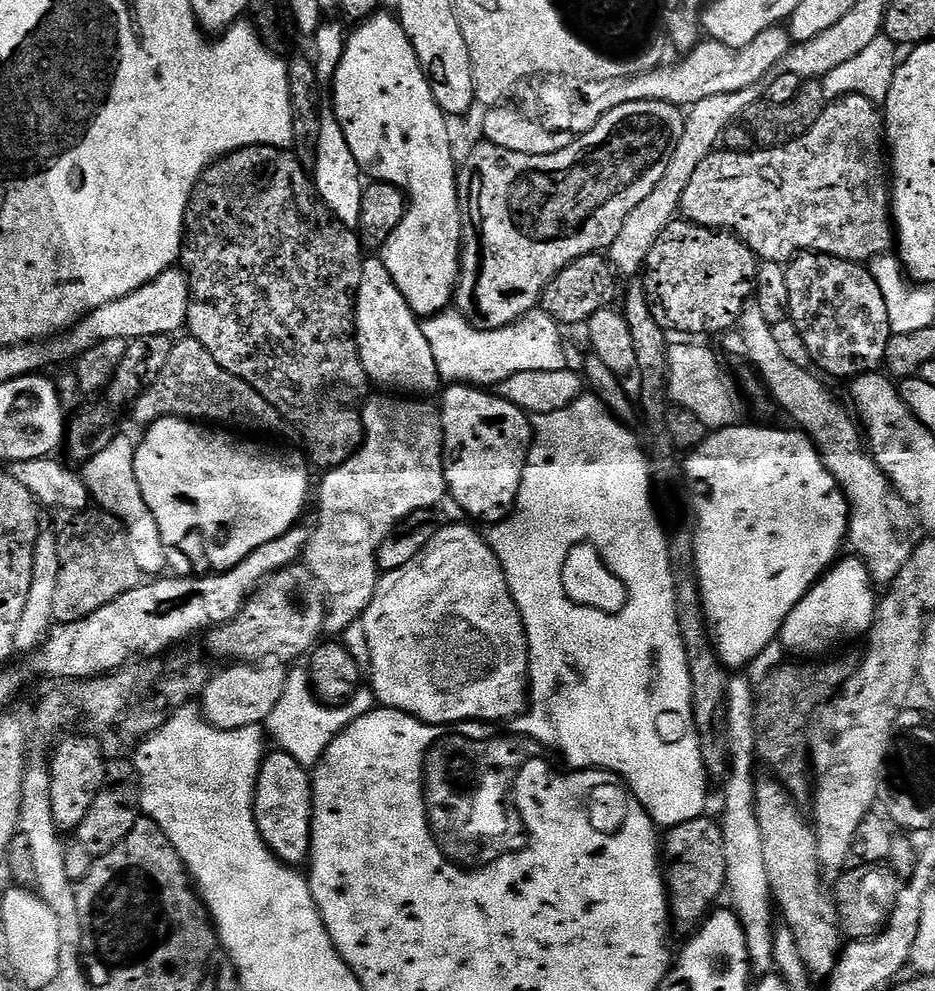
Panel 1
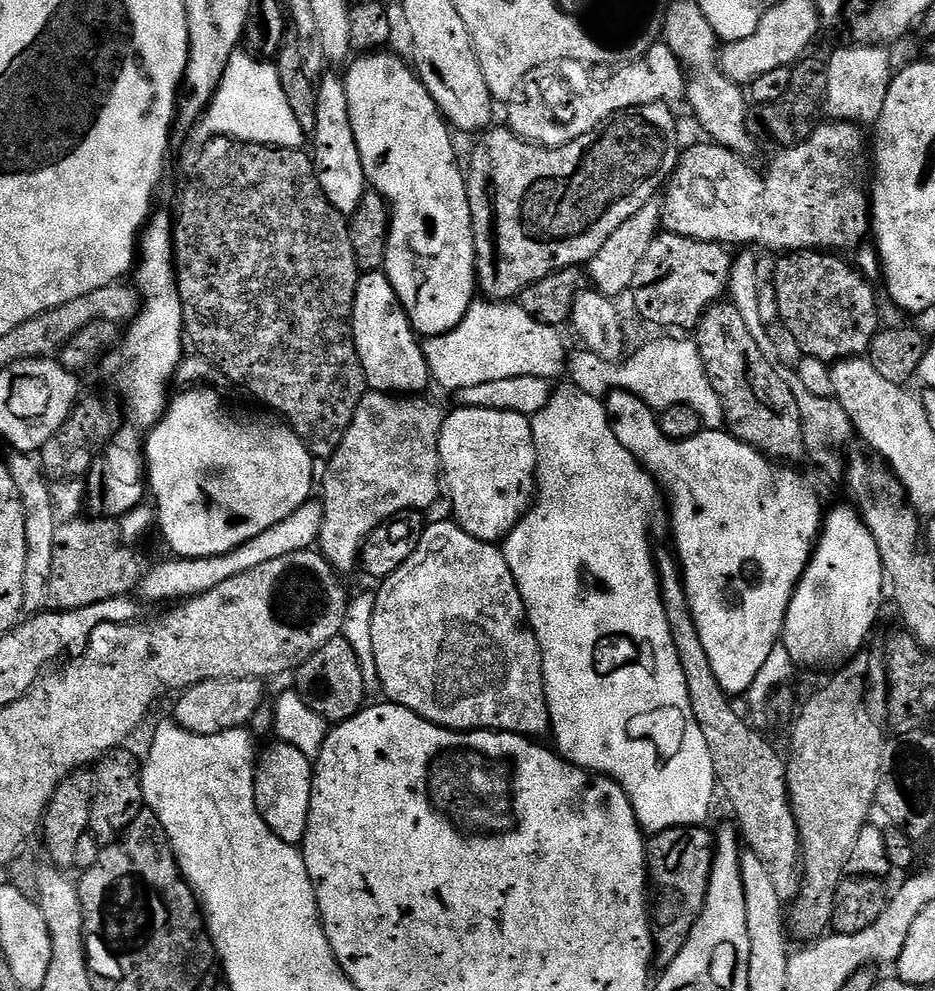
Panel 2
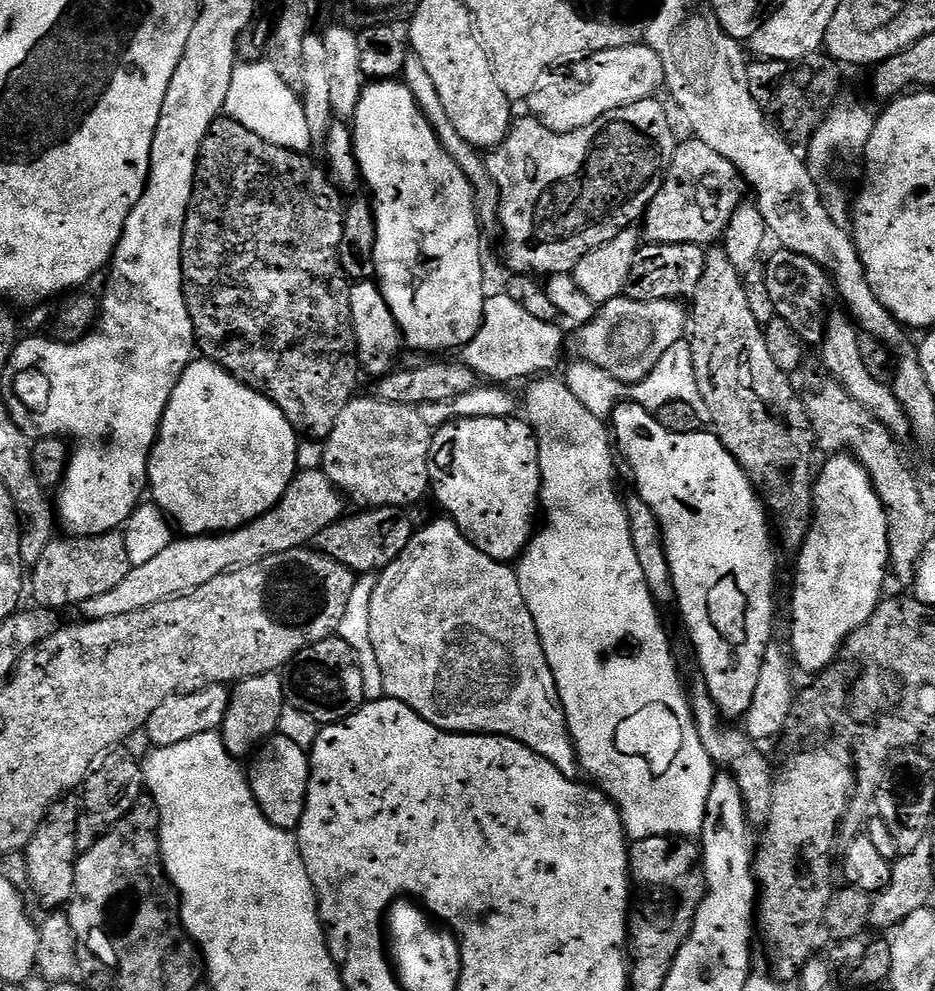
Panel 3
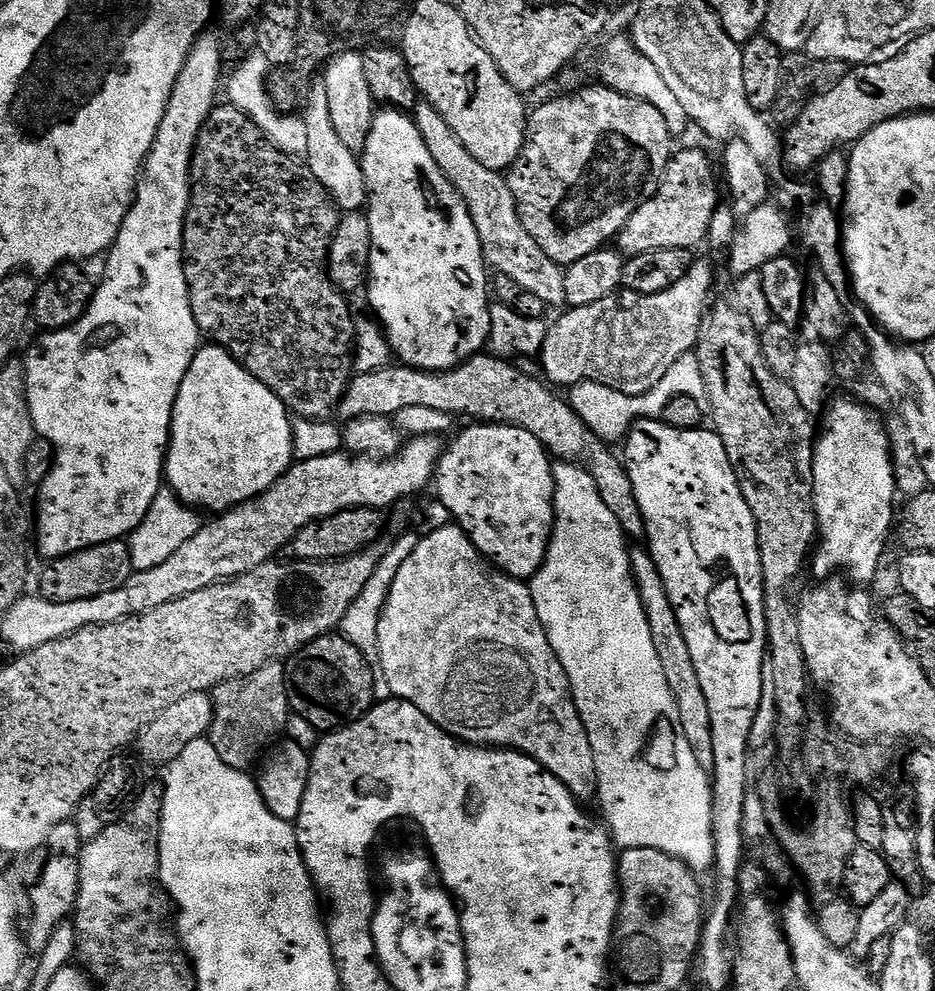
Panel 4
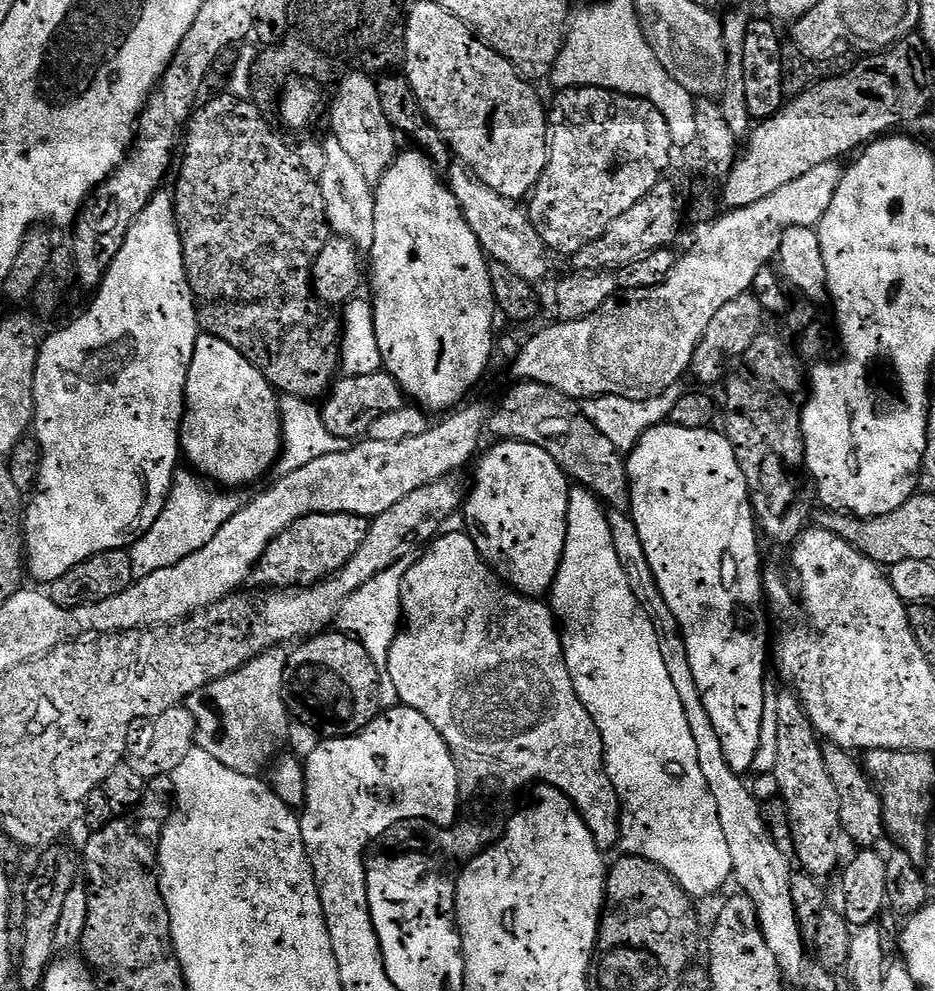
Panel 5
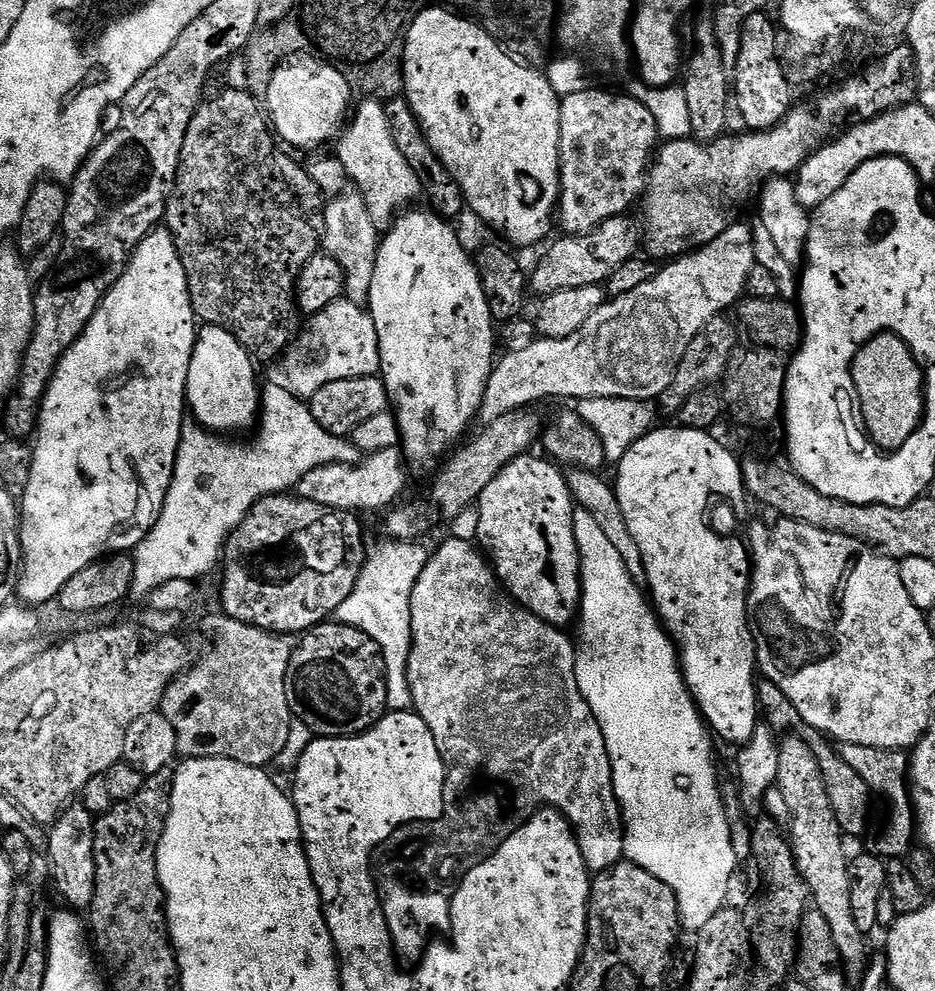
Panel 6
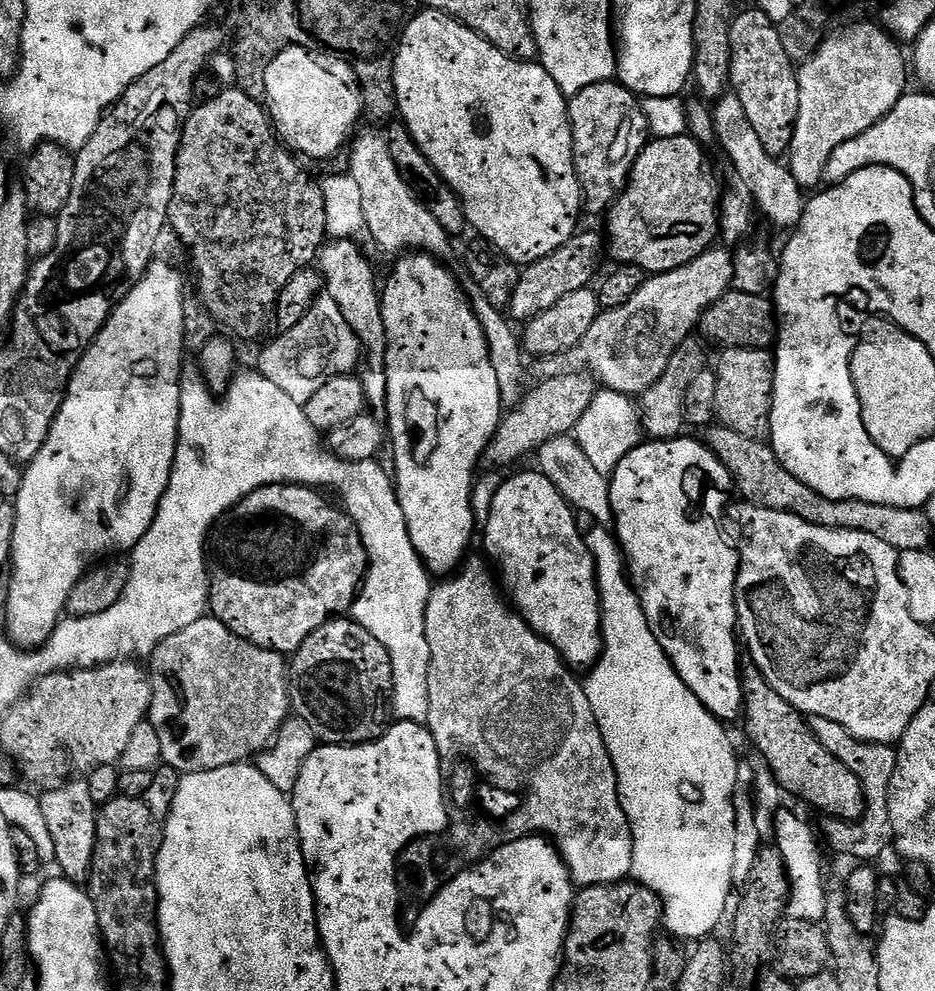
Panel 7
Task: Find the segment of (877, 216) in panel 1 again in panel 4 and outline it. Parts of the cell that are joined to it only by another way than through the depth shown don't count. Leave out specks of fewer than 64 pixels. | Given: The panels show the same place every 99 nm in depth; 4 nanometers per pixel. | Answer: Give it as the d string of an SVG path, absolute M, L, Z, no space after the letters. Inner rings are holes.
M684 148L681 152L679 149L669 162L668 169L664 171L660 189L648 200L641 200L628 220L628 225L616 237L615 247L625 257L646 254L650 250L670 250L671 248L696 250L699 244L703 245L707 241L711 219L714 218L717 204L722 200L720 188L716 185L716 176L718 180L717 169L716 172L712 169L712 160L706 153L699 152L696 148Z

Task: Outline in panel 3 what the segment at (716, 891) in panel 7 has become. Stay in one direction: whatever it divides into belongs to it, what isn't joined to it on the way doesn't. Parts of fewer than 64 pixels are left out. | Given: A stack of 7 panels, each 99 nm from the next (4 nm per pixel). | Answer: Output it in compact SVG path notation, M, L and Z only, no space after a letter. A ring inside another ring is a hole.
M544 374L533 379L524 396L522 394L522 416L527 423L532 425L538 442L540 455L540 503L542 505L542 520L544 524L533 535L532 541L524 549L524 555L519 557L514 571L518 578L518 586L522 590L522 598L526 598L526 606L534 618L534 626L538 630L538 638L544 642L546 662L550 662L550 670L556 679L560 701L566 714L568 729L576 747L576 759L586 773L593 776L602 791L608 795L609 800L620 810L624 819L624 831L633 841L645 840L651 836L667 836L669 838L696 838L699 837L704 819L706 818L706 802L710 798L710 786L714 775L714 765L710 754L702 746L698 738L696 723L692 717L692 707L689 697L684 697L686 688L680 685L680 672L676 669L676 660L672 657L672 644L668 641L668 632L660 621L661 609L652 596L650 586L646 582L646 574L642 574L642 562L638 562L638 554L634 550L634 542L630 534L628 509L625 501L620 500L616 493L616 460L612 457L613 441L610 439L609 429L605 421L586 410L568 389L563 379L554 378L555 375Z

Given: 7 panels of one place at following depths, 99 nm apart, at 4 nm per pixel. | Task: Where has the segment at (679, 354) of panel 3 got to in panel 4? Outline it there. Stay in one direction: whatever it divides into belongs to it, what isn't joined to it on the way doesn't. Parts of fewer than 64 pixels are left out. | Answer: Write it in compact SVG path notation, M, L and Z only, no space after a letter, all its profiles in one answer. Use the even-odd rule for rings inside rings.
M695 351L678 358L678 362L674 362L674 366L670 366L670 370L666 370L666 378L662 378L662 382L658 382L658 386L654 386L654 390L650 390L646 394L637 396L622 394L610 386L599 384L593 380L584 380L580 384L571 385L569 392L572 393L567 393L566 399L578 414L578 418L582 418L582 422L586 422L589 430L609 446L616 446L619 440L621 443L639 420L663 417L666 402L679 396L694 398L694 402L698 402L698 406L702 406L705 414L712 411L710 394L706 394L706 378L702 378L702 366L698 362Z

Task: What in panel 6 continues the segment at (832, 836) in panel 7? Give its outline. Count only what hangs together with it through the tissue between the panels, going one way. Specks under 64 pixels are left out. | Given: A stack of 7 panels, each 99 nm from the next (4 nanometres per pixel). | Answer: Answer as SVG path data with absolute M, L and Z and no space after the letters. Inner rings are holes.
M853 744L839 745L840 757L846 762L850 762L850 767L866 782L866 786L871 790L873 797L884 799L884 804L888 808L896 808L896 816L888 816L884 820L884 825L880 828L880 837L873 842L870 848L871 855L881 858L904 858L910 851L908 843L914 840L914 809L910 799L910 784L907 778L910 774L910 756L907 751L895 748L875 748L874 746L854 746Z

